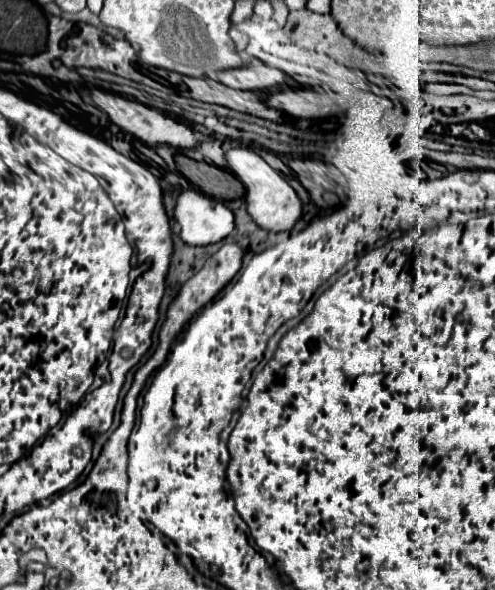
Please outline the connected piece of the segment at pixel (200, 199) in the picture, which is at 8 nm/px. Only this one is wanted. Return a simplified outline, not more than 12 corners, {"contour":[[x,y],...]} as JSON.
{"contour":[[199,191],[179,193],[175,221],[195,247],[235,229],[231,209]]}

